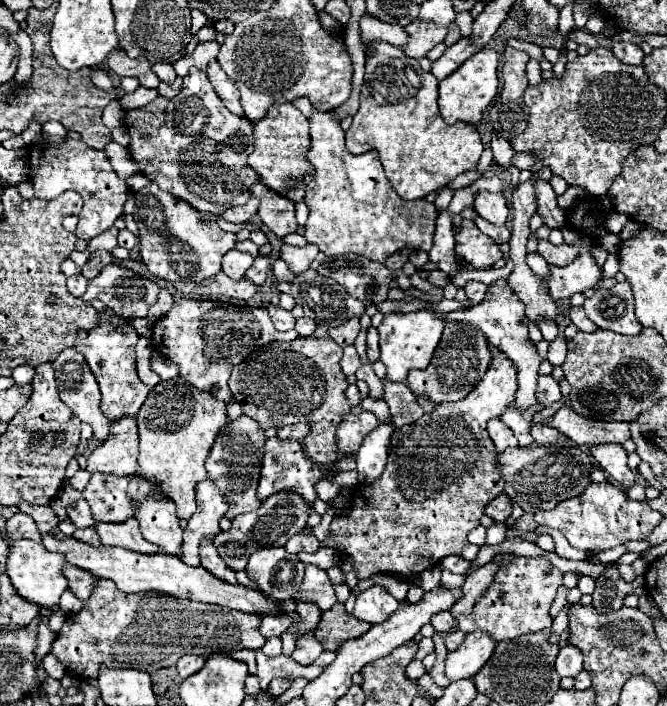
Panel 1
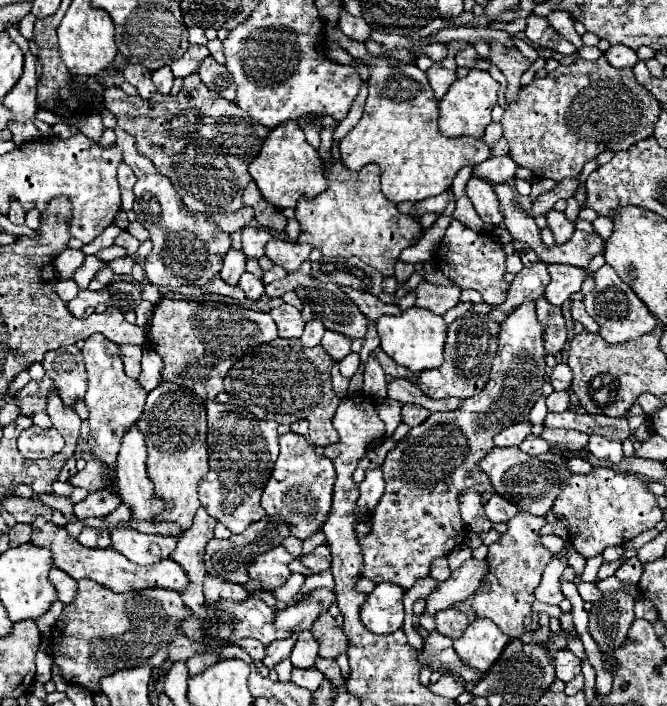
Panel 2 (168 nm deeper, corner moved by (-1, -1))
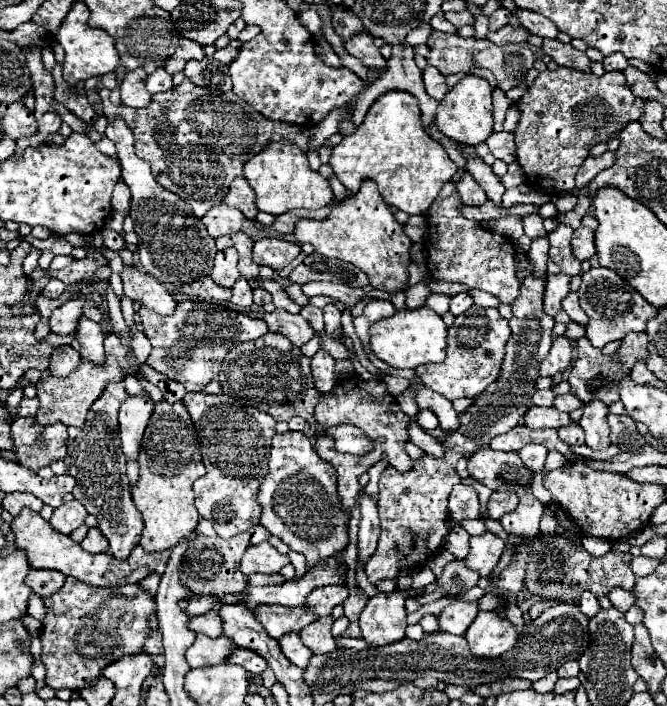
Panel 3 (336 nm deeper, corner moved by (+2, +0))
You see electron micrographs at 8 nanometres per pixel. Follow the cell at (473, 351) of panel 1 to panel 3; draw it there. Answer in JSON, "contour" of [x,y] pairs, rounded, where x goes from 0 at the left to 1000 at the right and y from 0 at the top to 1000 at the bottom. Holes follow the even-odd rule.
{"contour":[[[709,431],[697,445],[685,448],[682,459],[670,467],[670,507],[661,516],[634,516],[622,527],[637,547],[673,567],[712,564],[745,538],[763,473],[766,465],[745,436]]]}

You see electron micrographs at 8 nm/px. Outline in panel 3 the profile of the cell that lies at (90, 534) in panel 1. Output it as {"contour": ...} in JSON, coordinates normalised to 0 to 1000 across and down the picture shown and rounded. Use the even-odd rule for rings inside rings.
{"contour":[[[133,748],[133,754],[130,754],[130,759],[124,762],[121,773],[124,773],[130,782],[160,782],[163,768],[160,768],[160,762],[151,756],[148,748]]]}

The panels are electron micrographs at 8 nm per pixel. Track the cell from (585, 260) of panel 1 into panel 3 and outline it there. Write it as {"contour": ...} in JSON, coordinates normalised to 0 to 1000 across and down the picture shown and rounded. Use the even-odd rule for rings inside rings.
{"contour":[[[823,388],[820,391],[817,425],[814,425],[817,445],[832,448],[841,439],[841,425],[856,414],[853,399],[856,399],[856,391],[850,391],[850,388]]]}

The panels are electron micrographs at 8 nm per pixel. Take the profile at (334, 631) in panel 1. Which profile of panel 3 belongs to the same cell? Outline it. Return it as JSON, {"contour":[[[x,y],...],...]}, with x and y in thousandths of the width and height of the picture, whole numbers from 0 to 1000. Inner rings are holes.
{"contour":[[[487,873],[478,875],[472,881],[466,881],[463,887],[457,887],[448,898],[454,912],[469,924],[469,926],[493,926],[505,918],[502,904],[496,898],[496,887],[499,887],[499,875]]]}

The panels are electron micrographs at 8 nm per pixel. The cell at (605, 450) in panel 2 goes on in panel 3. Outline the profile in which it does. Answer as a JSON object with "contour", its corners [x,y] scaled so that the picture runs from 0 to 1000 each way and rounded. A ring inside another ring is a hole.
{"contour":[[[883,569],[874,575],[874,589],[868,603],[877,609],[877,629],[886,637],[907,637],[916,632],[913,603],[910,603],[910,575],[904,569]]]}

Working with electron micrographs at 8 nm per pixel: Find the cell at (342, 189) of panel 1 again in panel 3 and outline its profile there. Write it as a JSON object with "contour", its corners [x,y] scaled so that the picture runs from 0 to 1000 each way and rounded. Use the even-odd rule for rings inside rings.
{"contour":[[[559,255],[541,258],[535,275],[520,275],[511,286],[496,289],[496,300],[487,312],[451,309],[442,317],[439,331],[445,343],[469,346],[472,357],[535,377],[550,388],[556,405],[565,411],[589,416],[610,405],[616,340],[604,329],[604,320],[592,312],[583,292],[574,286],[565,261]]]}

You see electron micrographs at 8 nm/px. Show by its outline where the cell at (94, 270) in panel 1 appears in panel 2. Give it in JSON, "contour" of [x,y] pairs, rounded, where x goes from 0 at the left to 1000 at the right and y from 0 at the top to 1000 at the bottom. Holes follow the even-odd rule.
{"contour":[[[153,381],[153,384],[147,384],[144,392],[135,398],[132,409],[138,409],[138,412],[150,412],[150,409],[162,407],[168,398],[174,398],[174,390],[168,390],[168,384],[162,384],[162,381]]]}

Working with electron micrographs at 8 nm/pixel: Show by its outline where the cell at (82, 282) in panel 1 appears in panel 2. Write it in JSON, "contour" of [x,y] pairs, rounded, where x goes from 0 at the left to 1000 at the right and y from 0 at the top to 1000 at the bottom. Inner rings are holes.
{"contour":[[[102,395],[102,398],[87,398],[84,401],[84,418],[93,424],[93,426],[108,426],[114,418],[117,418],[117,404],[108,398],[108,395]]]}

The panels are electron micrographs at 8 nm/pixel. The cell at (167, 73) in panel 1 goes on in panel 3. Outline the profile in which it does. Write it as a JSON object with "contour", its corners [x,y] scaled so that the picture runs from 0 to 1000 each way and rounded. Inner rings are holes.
{"contour":[[[235,96],[232,102],[226,102],[220,108],[220,127],[223,133],[232,133],[232,130],[247,130],[253,127],[259,119],[256,119],[256,105],[250,105],[247,96]]]}

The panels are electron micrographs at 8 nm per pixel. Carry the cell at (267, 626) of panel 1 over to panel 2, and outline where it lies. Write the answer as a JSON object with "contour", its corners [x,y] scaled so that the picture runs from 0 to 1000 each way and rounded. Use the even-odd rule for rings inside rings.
{"contour":[[[474,834],[468,837],[456,851],[447,857],[438,857],[426,865],[417,865],[414,888],[420,891],[438,891],[438,894],[456,894],[465,891],[474,874],[504,851],[504,843],[495,834]]]}

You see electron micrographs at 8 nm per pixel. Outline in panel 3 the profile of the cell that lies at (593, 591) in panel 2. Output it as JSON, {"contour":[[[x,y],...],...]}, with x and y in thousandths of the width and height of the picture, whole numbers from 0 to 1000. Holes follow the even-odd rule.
{"contour":[[[877,839],[868,847],[868,861],[877,867],[877,873],[889,873],[898,864],[898,853],[886,839]]]}

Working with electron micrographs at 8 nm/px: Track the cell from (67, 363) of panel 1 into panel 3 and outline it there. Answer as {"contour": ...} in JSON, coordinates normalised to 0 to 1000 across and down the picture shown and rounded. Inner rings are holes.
{"contour":[[[88,490],[76,501],[73,530],[88,533],[88,535],[100,535],[106,527],[115,524],[118,513],[121,513],[121,504],[115,496],[109,496],[106,490]]]}

